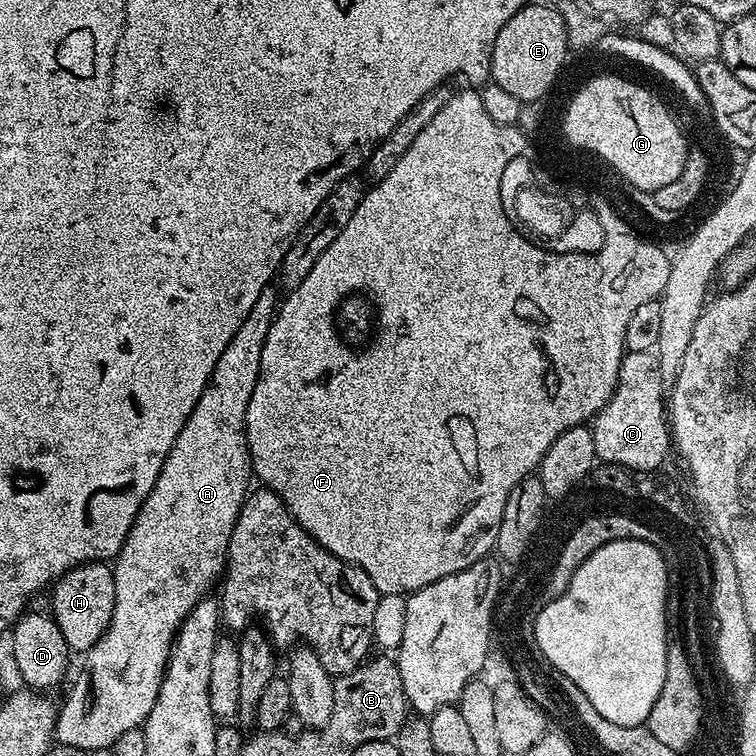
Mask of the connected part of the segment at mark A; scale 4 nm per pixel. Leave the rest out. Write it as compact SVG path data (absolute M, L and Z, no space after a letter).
M272 286L258 294L258 302L250 306L250 314L246 314L234 338L226 342L226 350L222 350L222 358L218 358L214 366L208 387L186 418L186 426L182 426L178 438L174 438L174 446L164 459L162 470L154 482L154 490L150 490L144 499L130 534L126 534L122 550L114 557L111 565L114 574L114 614L102 638L94 642L89 652L83 653L84 665L64 705L59 705L55 743L74 746L90 754L99 748L111 748L113 742L126 734L126 730L141 727L150 710L154 710L154 702L158 698L168 665L168 655L172 643L176 641L176 631L190 610L194 610L196 603L211 593L208 591L212 583L221 579L226 568L230 534L250 491L248 483L254 480L244 429L246 406L250 406L250 394L254 394L254 382L258 382L262 346L281 299L281 293Z

